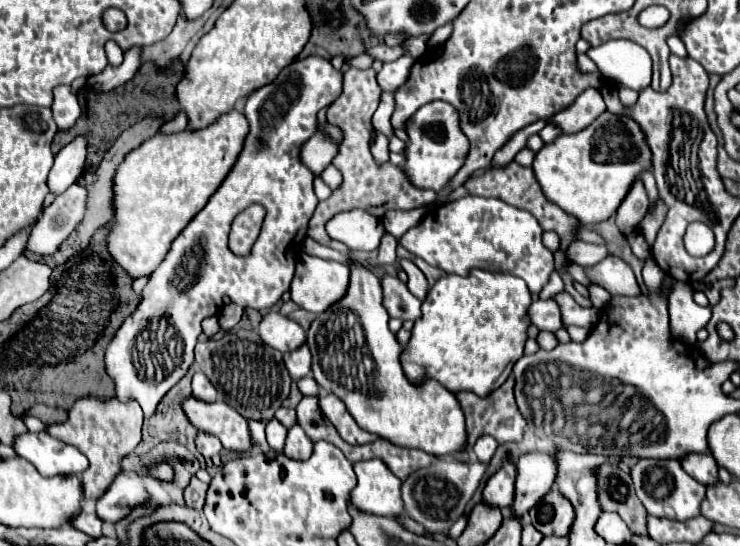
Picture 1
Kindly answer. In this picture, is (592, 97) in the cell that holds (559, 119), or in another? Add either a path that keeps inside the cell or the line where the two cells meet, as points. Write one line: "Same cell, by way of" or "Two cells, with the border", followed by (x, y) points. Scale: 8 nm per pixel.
Same cell, by way of (576, 110)

